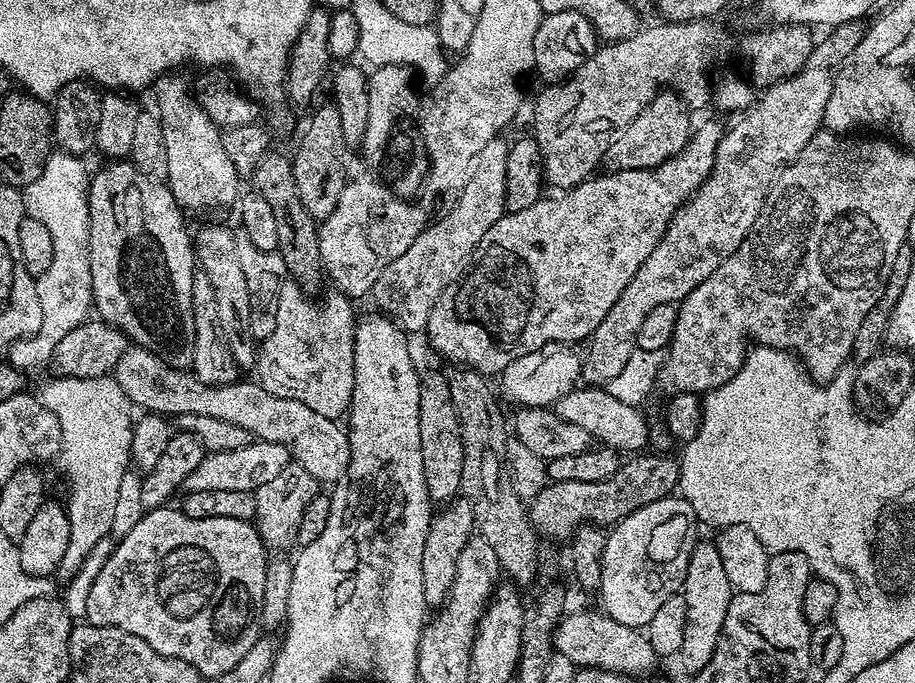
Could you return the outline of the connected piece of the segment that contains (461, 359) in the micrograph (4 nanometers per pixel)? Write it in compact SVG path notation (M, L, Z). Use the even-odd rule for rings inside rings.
M708 120L701 128L699 125L693 131L692 137L688 139L688 145L674 158L667 160L665 164L659 164L656 168L608 170L603 173L605 176L600 176L601 174L593 175L581 184L576 184L573 188L561 191L559 194L552 194L556 196L545 195L543 198L536 200L534 206L526 206L526 210L505 211L504 216L498 218L498 222L494 222L494 226L490 226L490 230L486 230L482 242L478 242L474 263L471 267L463 272L457 280L450 282L450 286L446 286L446 290L442 290L438 302L434 302L434 310L430 310L426 329L426 337L428 336L429 342L432 343L433 350L438 355L445 356L450 362L449 365L474 368L477 372L481 372L483 376L492 378L504 372L506 366L510 366L510 362L522 358L522 354L542 350L542 346L547 344L572 344L577 342L576 340L587 341L592 332L598 329L598 324L602 322L602 318L613 309L614 302L617 302L622 295L622 290L625 290L626 286L629 285L634 274L638 273L639 267L646 261L650 252L654 250L654 246L666 233L667 227L670 226L670 222L676 211L680 209L681 204L691 198L700 189L702 182L706 182L706 178L712 175L716 151L724 133L723 127L719 128L714 121Z

